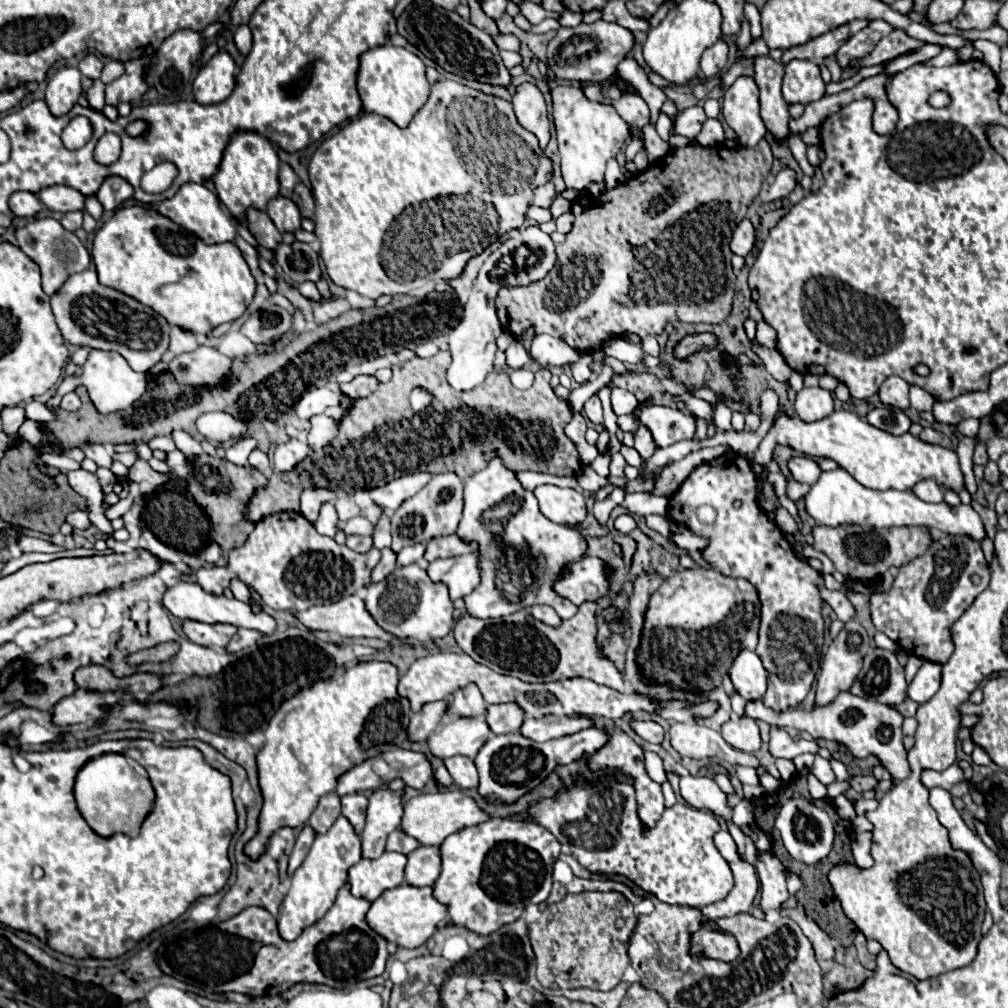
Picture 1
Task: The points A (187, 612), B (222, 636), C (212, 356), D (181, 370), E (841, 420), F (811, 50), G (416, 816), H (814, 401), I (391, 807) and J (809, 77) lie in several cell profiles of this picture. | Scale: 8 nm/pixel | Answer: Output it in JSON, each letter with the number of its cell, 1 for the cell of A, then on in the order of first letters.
{"A":1,"B":2,"C":3,"D":3,"E":4,"F":5,"G":6,"H":7,"I":8,"J":9}

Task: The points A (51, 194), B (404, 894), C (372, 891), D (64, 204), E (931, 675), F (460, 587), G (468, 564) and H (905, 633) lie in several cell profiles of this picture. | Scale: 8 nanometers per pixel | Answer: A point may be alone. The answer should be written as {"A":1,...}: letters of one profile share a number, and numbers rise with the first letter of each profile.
{"A":1,"B":2,"C":3,"D":1,"E":4,"F":5,"G":5,"H":6}

